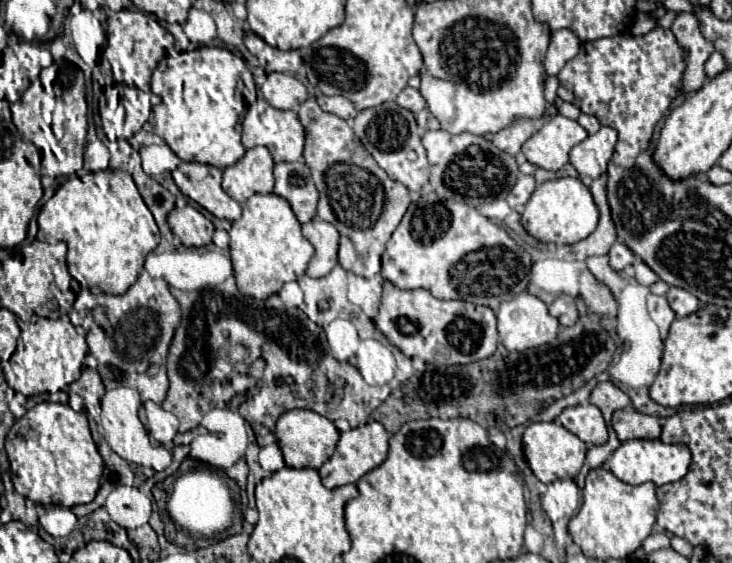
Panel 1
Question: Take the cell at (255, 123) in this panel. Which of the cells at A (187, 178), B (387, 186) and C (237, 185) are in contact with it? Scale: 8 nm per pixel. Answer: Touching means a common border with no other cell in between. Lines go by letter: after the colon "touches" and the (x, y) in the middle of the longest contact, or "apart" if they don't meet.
A: apart
B: touches (304, 133)
C: touches (266, 149)

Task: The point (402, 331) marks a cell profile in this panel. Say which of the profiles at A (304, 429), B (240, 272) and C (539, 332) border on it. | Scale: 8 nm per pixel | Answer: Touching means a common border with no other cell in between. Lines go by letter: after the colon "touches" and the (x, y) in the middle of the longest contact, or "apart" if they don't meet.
A: apart
B: apart
C: touches (496, 326)

